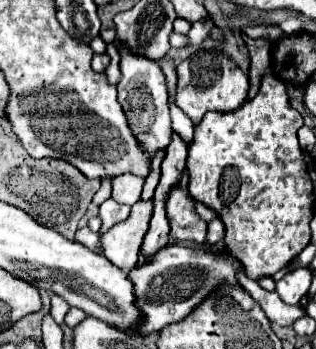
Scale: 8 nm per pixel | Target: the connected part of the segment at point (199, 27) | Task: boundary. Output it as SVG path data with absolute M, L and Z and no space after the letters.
M208 16L208 18L202 18L198 22L192 24L192 30L188 32L188 38L190 38L190 46L196 46L196 44L202 44L208 36L208 32L214 28L214 20Z

